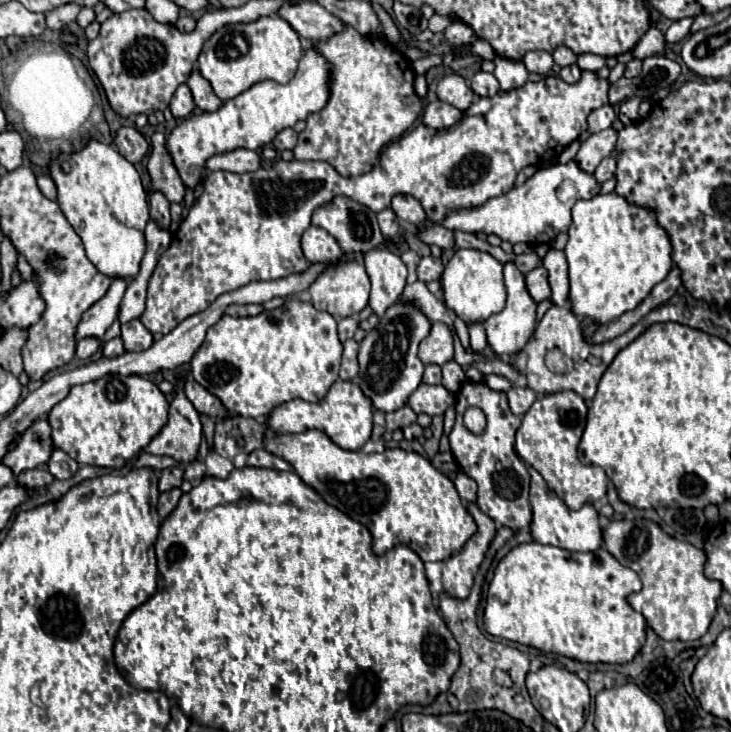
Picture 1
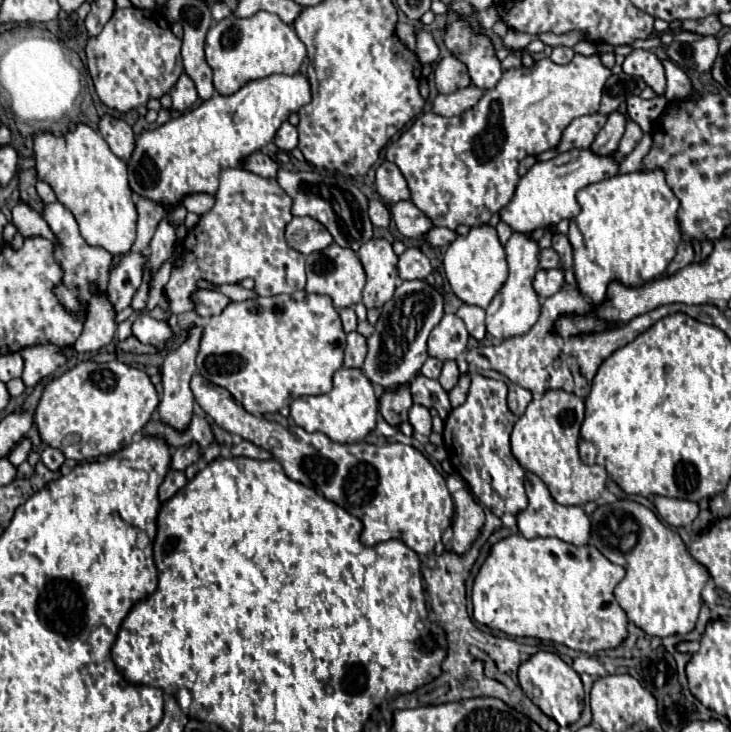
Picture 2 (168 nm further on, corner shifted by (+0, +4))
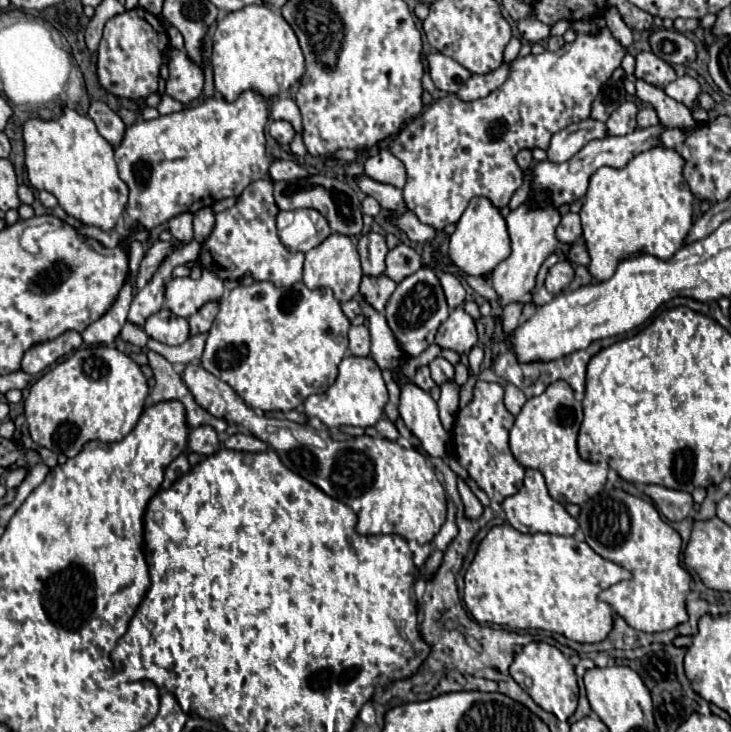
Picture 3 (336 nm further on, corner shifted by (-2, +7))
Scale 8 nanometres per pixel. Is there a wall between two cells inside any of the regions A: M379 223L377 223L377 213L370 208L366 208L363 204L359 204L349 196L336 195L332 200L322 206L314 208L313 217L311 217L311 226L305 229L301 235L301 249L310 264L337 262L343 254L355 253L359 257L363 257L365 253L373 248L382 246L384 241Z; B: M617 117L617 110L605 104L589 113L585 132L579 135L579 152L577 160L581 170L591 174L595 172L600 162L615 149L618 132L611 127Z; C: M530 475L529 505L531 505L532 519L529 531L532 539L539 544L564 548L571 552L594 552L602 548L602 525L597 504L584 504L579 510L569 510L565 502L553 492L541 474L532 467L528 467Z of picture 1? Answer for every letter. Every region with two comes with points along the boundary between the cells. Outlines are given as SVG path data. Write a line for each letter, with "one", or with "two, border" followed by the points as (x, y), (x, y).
A: two, border (311, 225), (314, 224), (322, 227), (336, 241), (343, 253)
B: two, border (610, 127), (591, 134), (581, 143)
C: one

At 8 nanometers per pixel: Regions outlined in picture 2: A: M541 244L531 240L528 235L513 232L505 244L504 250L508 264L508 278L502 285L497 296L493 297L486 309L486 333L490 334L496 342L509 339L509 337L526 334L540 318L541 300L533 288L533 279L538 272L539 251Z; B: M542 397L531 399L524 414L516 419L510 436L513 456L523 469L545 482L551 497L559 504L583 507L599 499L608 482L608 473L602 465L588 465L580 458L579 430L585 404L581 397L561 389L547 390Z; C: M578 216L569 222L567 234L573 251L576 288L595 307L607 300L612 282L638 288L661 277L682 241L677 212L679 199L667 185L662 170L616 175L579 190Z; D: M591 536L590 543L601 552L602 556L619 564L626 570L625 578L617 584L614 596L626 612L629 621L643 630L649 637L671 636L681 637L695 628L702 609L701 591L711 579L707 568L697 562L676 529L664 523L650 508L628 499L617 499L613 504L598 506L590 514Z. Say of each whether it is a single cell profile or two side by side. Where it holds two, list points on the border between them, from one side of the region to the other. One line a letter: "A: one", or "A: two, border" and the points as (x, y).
A: one
B: one
C: one
D: one

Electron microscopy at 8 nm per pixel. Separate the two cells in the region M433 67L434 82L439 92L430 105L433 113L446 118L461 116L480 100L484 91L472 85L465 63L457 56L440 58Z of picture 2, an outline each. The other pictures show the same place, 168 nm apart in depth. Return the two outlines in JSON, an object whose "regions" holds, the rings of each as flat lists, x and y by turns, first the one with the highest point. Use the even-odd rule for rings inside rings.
{"regions":[[[455,55,440,58,433,67,435,86,441,94,453,94,453,92,457,92,457,90,472,86,469,71,465,63,457,59]],[[475,85,457,90,453,94,439,93,431,103,430,108,433,113,446,118,461,116,461,113,472,108,480,100,483,93,484,91]]]}

